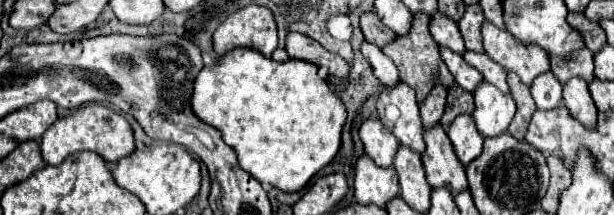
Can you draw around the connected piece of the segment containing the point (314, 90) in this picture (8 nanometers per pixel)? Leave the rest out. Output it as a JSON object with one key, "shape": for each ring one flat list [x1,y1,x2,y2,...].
{"shape":[[235,47,227,51,227,55,219,57,211,67,203,67,199,71,193,83,191,109,203,123,215,127,223,135,223,141,235,149,243,171,259,183,267,183,287,193,303,189,319,169,331,163,341,147,341,129,347,119,343,103,329,89,327,81,317,75,317,67,313,63,297,59,277,63,249,47]]}

